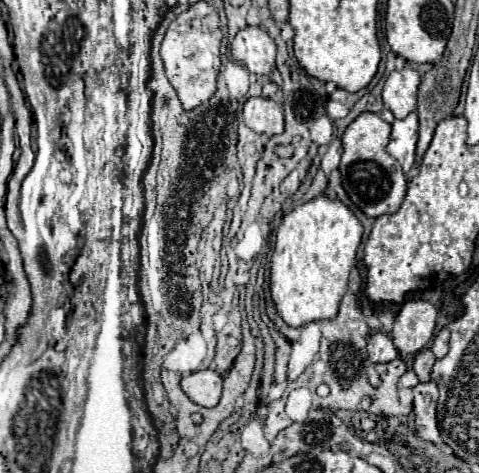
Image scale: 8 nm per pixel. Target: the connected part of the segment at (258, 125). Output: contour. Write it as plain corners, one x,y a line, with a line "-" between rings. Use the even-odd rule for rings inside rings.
251,97
243,107
243,119
249,129
259,135
279,135
285,129
283,105
265,97

